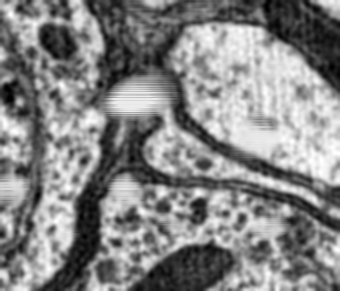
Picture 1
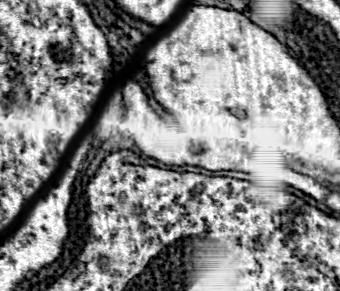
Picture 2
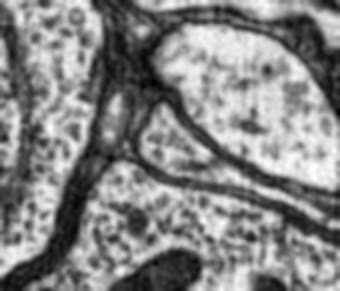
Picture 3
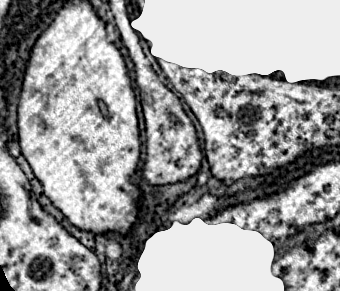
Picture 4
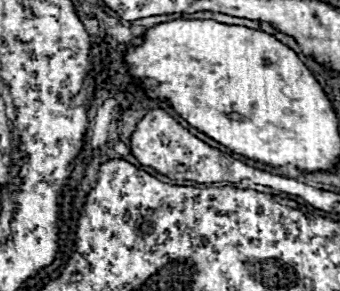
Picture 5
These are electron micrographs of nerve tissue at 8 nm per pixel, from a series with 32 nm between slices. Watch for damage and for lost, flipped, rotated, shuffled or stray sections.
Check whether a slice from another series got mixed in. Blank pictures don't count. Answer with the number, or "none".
none

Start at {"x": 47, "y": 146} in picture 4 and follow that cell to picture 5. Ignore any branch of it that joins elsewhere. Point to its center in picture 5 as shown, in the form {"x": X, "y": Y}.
{"x": 206, "y": 69}

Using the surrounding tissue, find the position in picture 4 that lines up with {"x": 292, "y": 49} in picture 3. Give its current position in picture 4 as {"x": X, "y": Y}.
{"x": 16, "y": 128}

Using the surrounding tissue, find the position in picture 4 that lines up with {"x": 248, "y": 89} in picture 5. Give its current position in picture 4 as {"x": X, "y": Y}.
{"x": 77, "y": 122}

